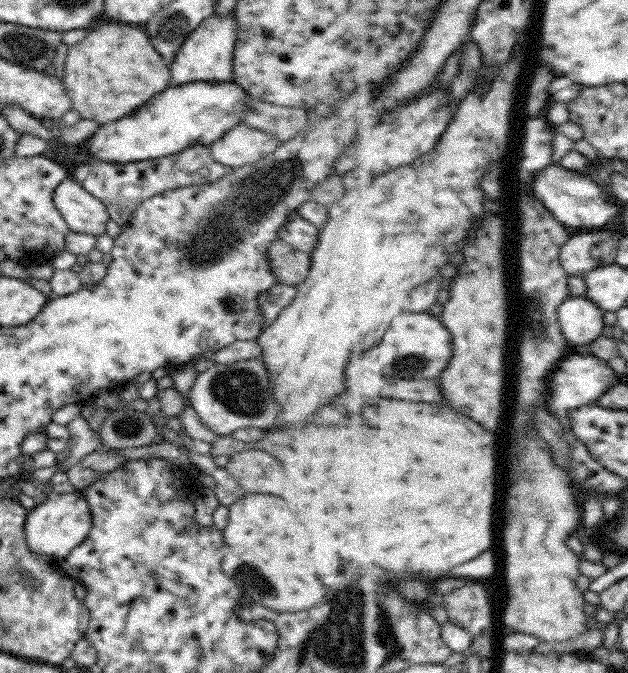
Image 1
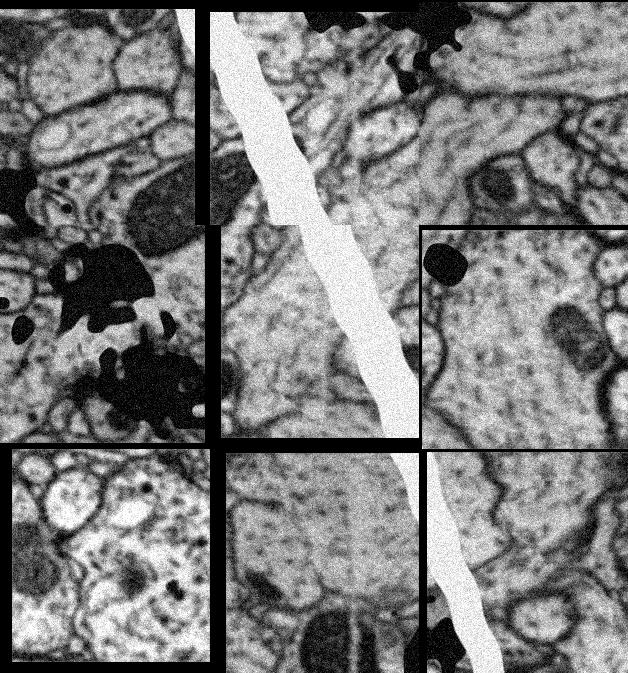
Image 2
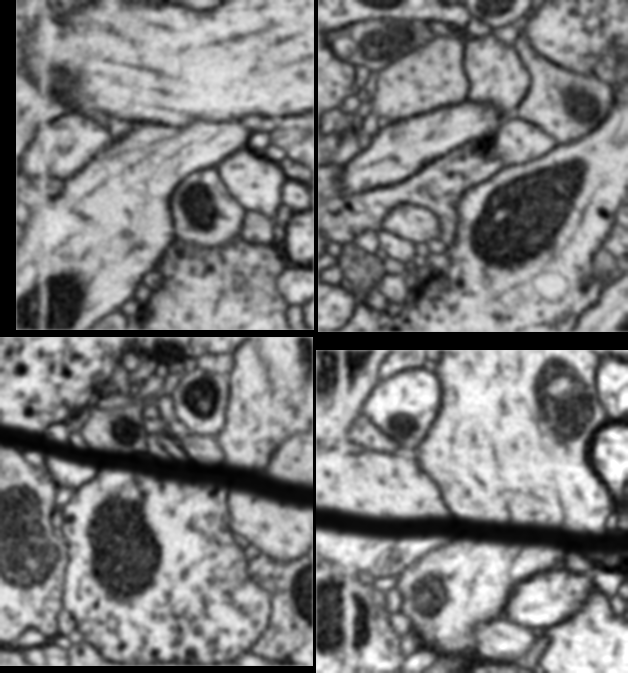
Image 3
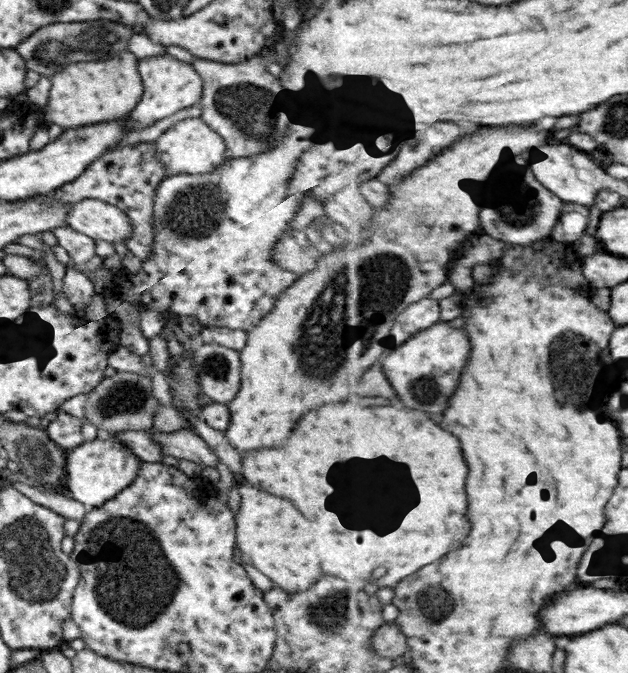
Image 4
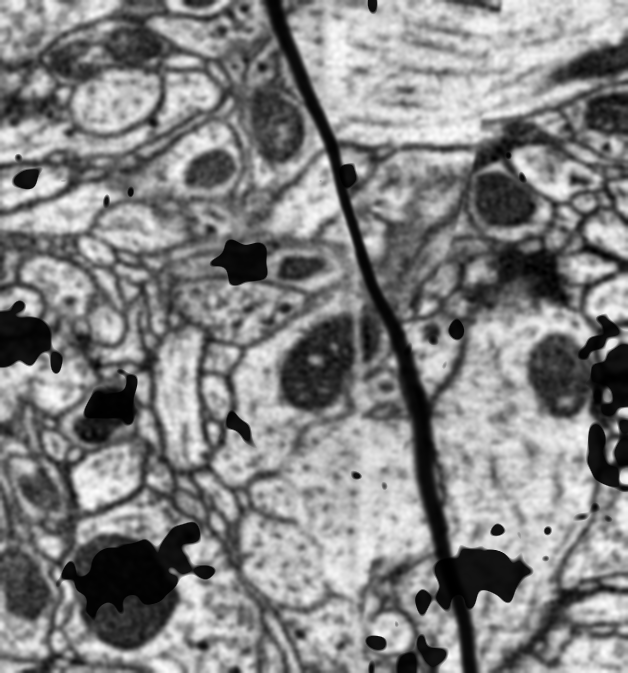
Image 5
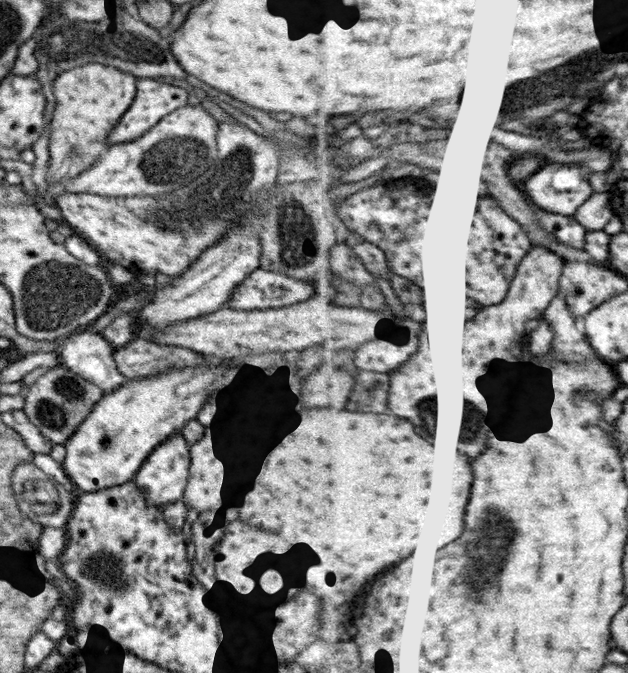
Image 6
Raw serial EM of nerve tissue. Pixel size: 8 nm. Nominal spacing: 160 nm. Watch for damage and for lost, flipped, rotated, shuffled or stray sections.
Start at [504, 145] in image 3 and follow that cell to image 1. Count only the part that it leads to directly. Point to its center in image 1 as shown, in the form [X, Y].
[240, 146]

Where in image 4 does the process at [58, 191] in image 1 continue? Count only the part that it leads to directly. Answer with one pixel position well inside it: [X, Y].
[101, 222]

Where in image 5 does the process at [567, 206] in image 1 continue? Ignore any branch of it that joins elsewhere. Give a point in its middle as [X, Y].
[607, 231]

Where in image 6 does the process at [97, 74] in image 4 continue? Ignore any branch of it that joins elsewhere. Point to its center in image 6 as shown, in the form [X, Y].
[88, 102]

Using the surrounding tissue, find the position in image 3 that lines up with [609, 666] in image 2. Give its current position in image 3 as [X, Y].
[583, 651]

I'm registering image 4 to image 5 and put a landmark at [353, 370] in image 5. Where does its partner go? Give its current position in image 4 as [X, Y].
[348, 357]

